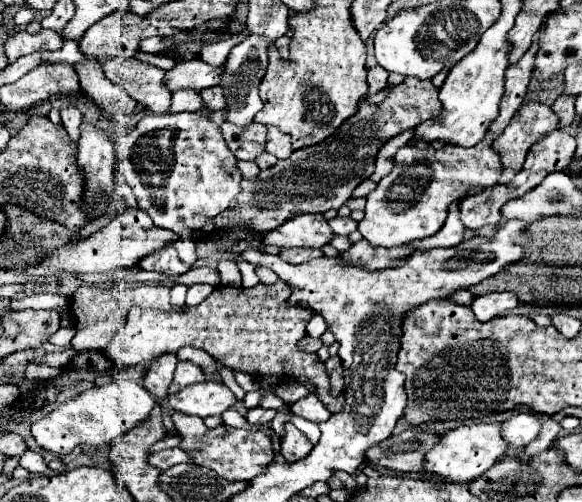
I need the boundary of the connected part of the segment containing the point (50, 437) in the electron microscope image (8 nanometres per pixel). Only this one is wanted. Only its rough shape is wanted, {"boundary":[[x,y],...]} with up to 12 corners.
{"boundary":[[109,381],[31,425],[37,445],[65,455],[113,445],[147,421],[153,399]]}

